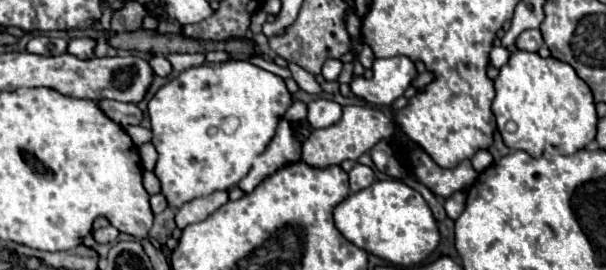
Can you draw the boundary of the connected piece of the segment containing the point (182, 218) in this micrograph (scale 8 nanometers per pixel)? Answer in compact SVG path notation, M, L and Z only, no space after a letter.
M216 191L216 193L210 193L206 197L198 197L198 199L188 201L176 213L178 229L184 229L190 223L198 223L198 221L206 219L210 213L220 209L224 203L228 203L228 191Z

